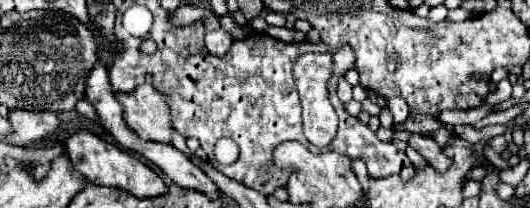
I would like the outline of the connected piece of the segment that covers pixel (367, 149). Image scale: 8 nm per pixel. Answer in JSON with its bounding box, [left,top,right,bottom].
[323,48,415,180]

